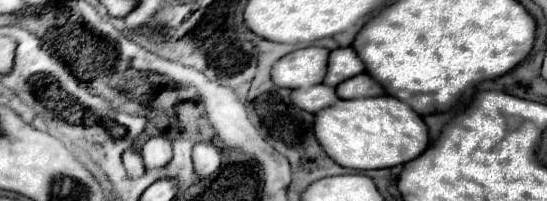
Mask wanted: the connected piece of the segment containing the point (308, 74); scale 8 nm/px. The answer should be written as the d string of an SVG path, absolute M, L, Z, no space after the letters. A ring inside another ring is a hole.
M307 47L293 51L273 65L271 77L277 87L311 87L323 83L327 73L329 51L323 47Z

